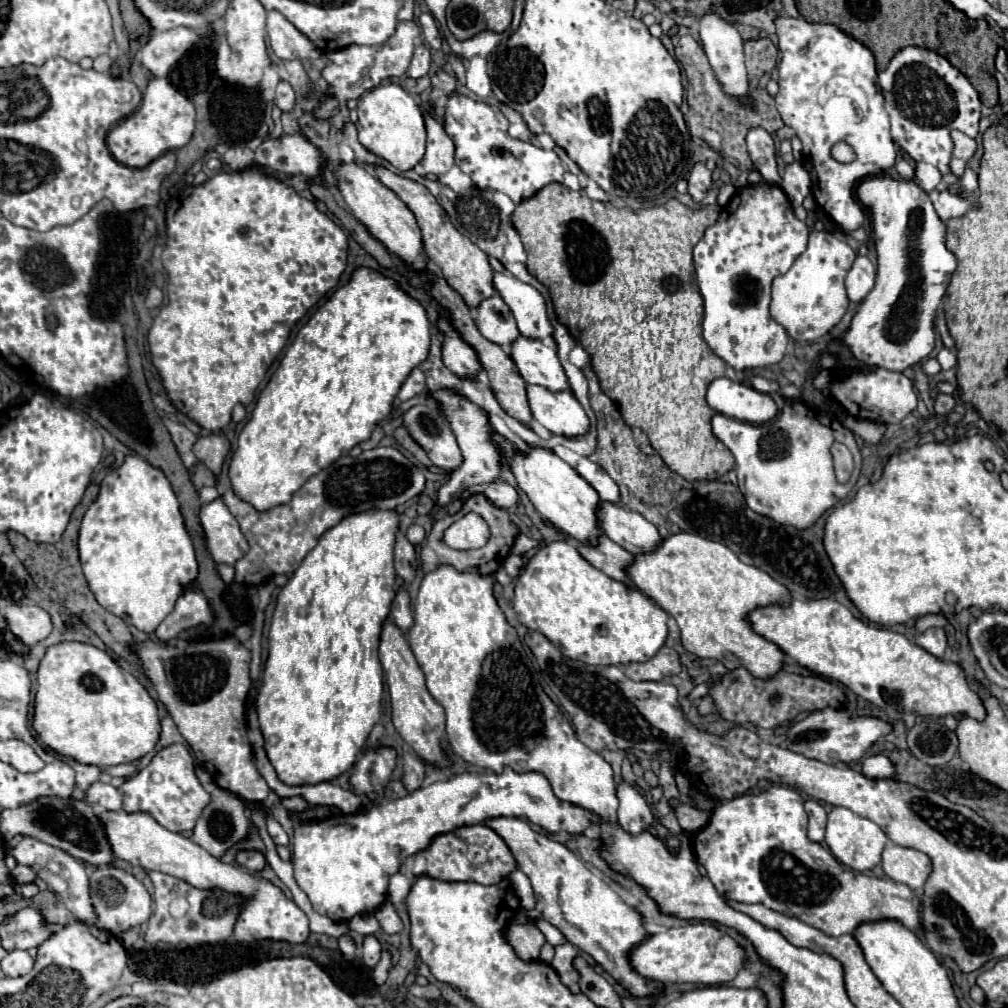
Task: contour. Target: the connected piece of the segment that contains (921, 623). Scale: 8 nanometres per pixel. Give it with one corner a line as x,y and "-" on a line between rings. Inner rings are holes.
927,614
927,616
921,616
921,618
915,622
915,630
917,630
917,632
925,632
927,628
933,628
933,626
943,628
945,624
947,624
947,620
945,620
943,614

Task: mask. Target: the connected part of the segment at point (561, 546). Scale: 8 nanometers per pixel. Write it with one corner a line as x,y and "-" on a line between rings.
565,540
551,542
543,546
521,570
521,576
515,584
515,600
513,608
517,612
519,622
547,636
547,640
561,648
561,654
579,660
585,664
629,664
629,662
645,662
657,654
657,650
665,644
667,638
667,612
661,610
649,596
631,588
625,582
617,582
597,568
589,568
581,554
573,544

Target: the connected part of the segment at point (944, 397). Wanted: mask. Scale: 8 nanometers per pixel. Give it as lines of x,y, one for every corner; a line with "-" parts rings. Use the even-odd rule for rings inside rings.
937,394
937,398
935,398
935,412
937,414
947,414
947,412
953,410
953,406
955,406
953,396
949,396
949,394

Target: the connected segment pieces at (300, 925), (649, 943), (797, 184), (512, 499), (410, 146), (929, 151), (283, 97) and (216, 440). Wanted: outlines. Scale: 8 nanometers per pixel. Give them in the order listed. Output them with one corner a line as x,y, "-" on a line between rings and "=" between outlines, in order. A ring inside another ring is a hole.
103,812
99,814
105,820
105,832
109,836
109,844
117,858
141,866
145,870
157,870
169,876
175,876
195,888
201,890
223,890
243,898
233,936
237,942
253,942
253,940
283,940
289,944
303,944
309,936
309,920
307,914
285,896
281,888
271,884
269,880
255,876
247,870
241,870
233,864
225,864
219,858
211,856
191,838
183,834
165,830
155,818
145,812
=
697,922
679,928
669,928
663,934
653,934
639,942
629,954
631,968
647,980
661,984
725,984
731,982
743,968
743,950
713,924
=
793,162
787,166
781,188
793,206
801,206
805,196
811,194
811,178
801,162
=
501,480
491,482
491,484
483,490
483,496
485,496
493,506
503,508
503,510
511,508
511,506
517,504
517,500
519,500
515,488
509,486
509,484
505,484
505,482
501,482
=
383,84
373,88
367,96
359,100
357,116
359,116
357,120
359,142
367,150
381,156
397,170
411,170
415,164
421,162
425,154
423,114
419,110
417,100
399,84
=
907,46
889,62
887,70
879,72
879,86
885,98
885,110
891,118
891,136
915,162
933,164
941,174
949,172
953,154
951,130
961,130
975,138
979,132
981,100
971,82
949,64
947,58
933,50
=
279,82
275,104
281,108
281,112
293,112
293,108
295,108
295,92
293,92
289,82
=
209,434
209,436
199,436
197,442
193,444
193,454
213,472
219,474
223,460
229,452
229,440
221,434

